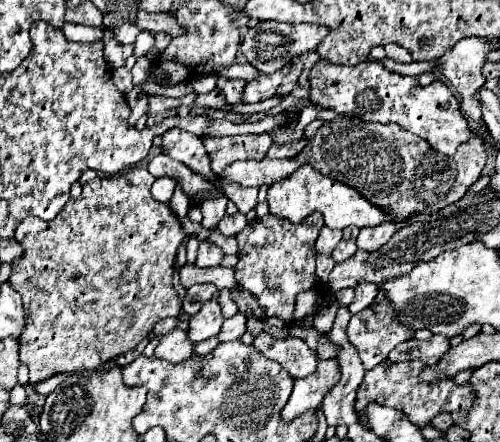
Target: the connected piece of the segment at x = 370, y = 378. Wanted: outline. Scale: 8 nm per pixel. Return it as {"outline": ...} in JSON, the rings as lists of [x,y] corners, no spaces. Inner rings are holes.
{"outline":[[[415,360],[415,362],[381,362],[379,366],[375,366],[373,370],[365,372],[365,378],[357,390],[357,402],[355,408],[359,412],[359,420],[363,418],[363,408],[369,402],[379,402],[383,406],[401,410],[415,426],[425,426],[427,422],[431,422],[431,418],[437,412],[453,412],[453,410],[467,410],[473,402],[473,390],[469,388],[469,384],[465,386],[457,386],[451,378],[445,378],[445,382],[433,382],[433,386],[421,386],[421,382],[417,382],[417,374],[421,370],[423,362]]]}

